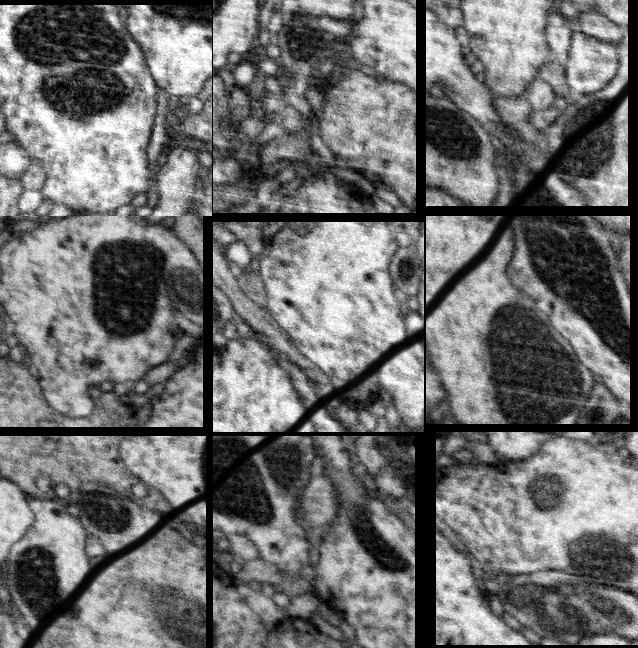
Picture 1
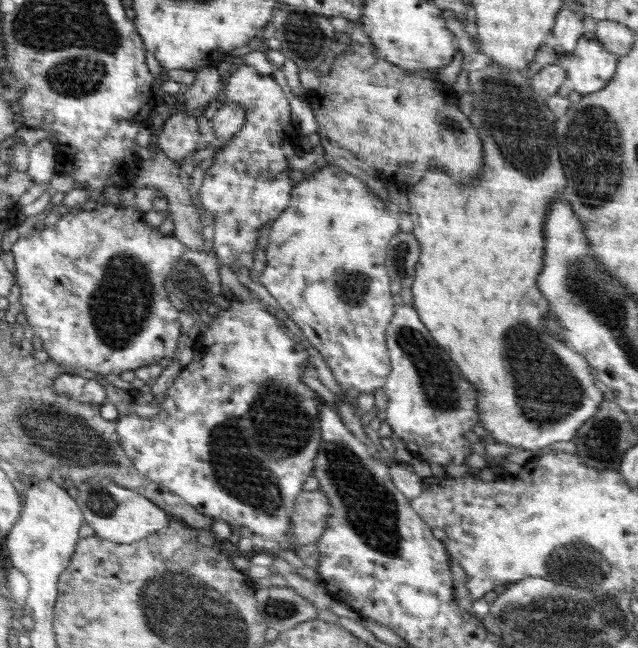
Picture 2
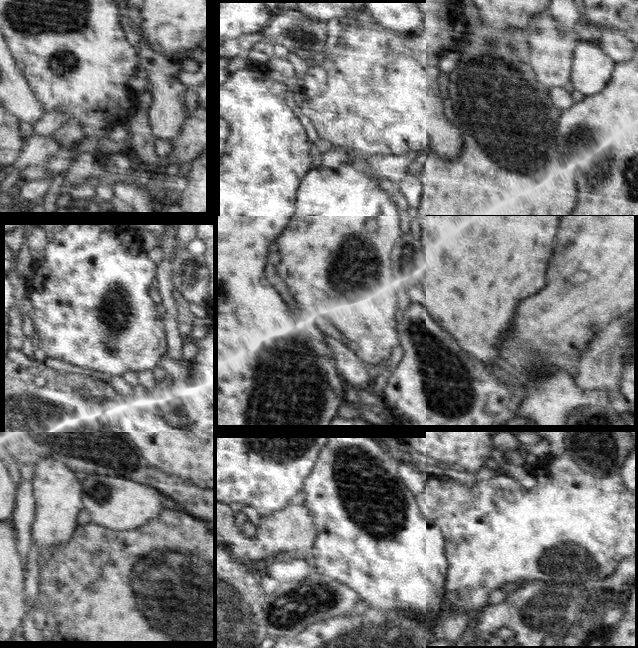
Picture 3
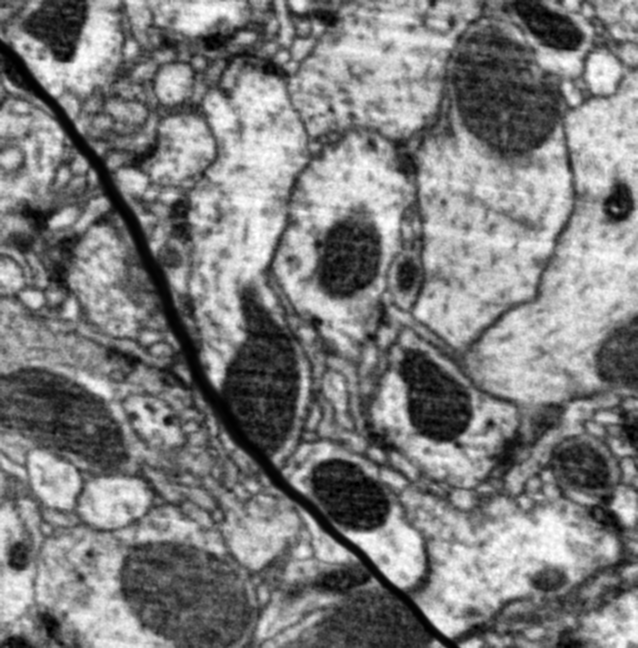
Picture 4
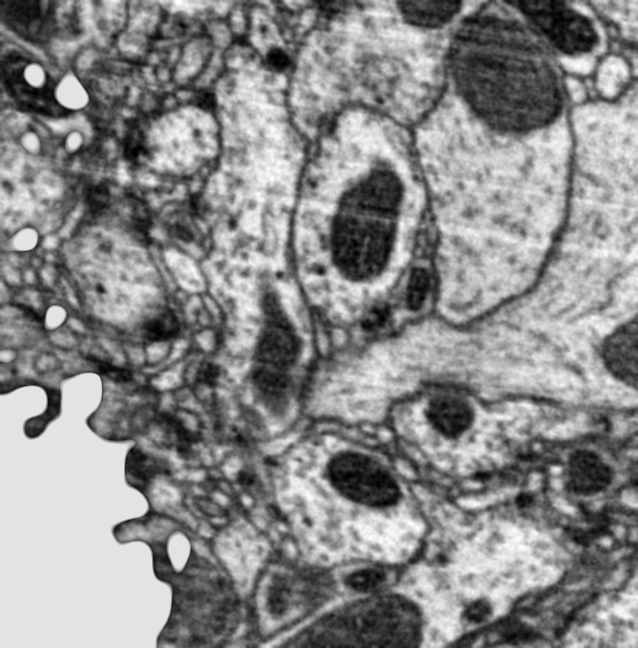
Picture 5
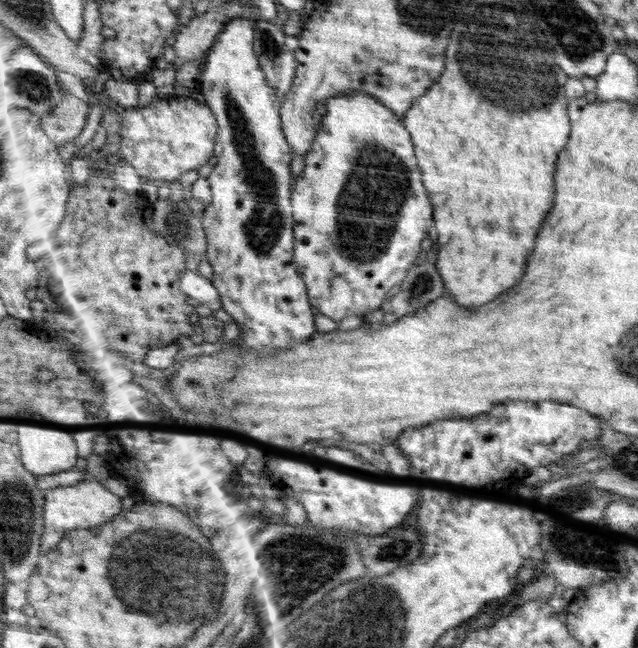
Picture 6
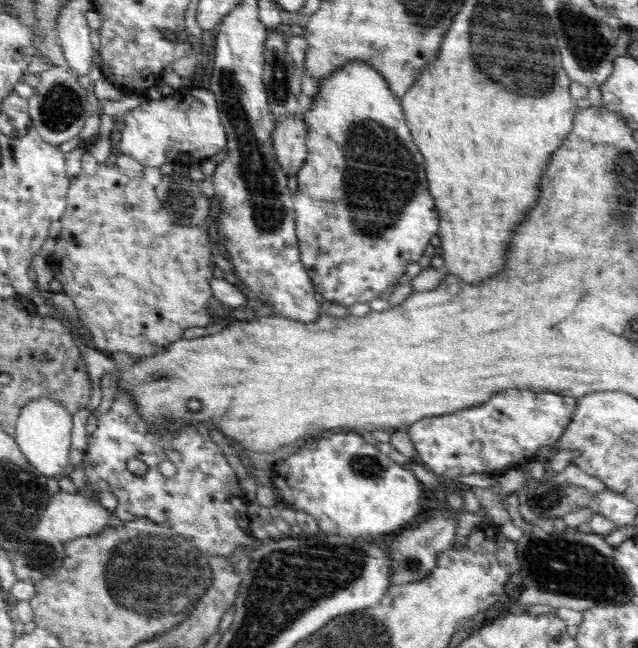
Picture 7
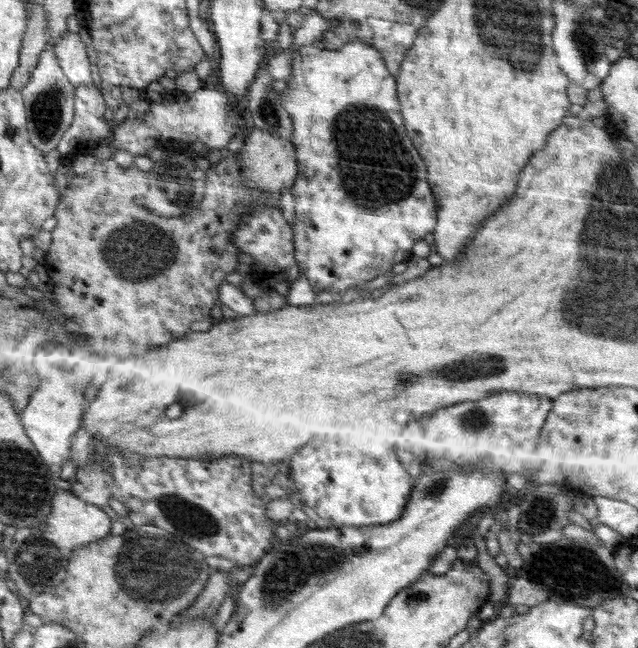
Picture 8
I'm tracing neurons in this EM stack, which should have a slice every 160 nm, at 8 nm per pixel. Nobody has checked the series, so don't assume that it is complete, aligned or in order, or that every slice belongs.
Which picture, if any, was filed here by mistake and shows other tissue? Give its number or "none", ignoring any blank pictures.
none

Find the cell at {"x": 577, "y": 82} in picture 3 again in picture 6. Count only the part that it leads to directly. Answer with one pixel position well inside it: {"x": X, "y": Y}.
{"x": 621, "y": 81}

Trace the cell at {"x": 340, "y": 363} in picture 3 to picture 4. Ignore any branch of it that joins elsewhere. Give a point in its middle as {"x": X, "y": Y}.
{"x": 334, "y": 387}

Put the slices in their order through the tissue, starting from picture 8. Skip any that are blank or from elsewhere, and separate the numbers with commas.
8, 7, 6, 5, 4, 3, 2, 1

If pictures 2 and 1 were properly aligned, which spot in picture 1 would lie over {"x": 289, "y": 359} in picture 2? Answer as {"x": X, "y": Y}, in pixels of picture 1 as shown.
{"x": 296, "y": 374}

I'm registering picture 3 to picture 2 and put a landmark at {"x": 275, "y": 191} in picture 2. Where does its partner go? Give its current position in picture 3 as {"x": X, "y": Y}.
{"x": 276, "y": 197}

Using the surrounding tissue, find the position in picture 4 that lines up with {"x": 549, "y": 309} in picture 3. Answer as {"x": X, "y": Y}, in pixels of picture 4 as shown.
{"x": 543, "y": 324}

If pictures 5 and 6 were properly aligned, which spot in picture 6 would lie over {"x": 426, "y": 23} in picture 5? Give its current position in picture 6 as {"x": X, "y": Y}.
{"x": 423, "y": 24}

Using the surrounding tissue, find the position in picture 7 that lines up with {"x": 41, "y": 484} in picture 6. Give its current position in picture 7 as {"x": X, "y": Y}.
{"x": 37, "y": 493}

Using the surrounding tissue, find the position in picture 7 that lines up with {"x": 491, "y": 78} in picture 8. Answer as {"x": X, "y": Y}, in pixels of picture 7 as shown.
{"x": 496, "y": 79}

